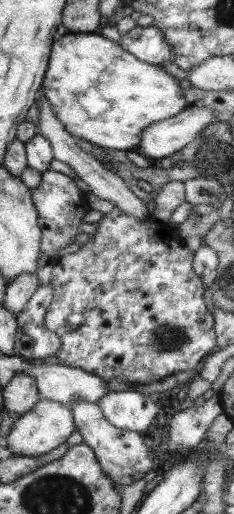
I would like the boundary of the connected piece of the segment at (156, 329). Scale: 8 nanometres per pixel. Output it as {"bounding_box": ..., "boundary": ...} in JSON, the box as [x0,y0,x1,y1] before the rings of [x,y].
{"bounding_box":[43,207,216,385],"boundary":[[[115,207],[93,225],[95,233],[85,245],[52,262],[53,297],[43,326],[60,340],[55,359],[99,379],[117,377],[133,385],[193,369],[215,347],[216,333],[211,331],[213,315],[207,313],[201,297],[204,282],[193,272],[192,253],[184,246],[178,230],[152,218],[137,220]]]}

